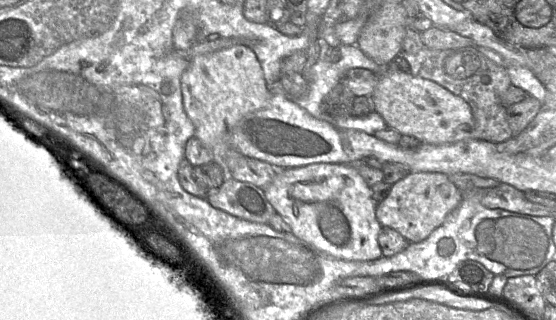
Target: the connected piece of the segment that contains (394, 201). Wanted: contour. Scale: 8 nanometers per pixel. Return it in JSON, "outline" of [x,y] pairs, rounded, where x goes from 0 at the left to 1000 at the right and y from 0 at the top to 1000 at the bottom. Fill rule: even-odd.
{"outline":[[[788,538],[736,541],[703,578],[698,613],[676,644],[676,678],[687,709],[718,725],[736,759],[764,750],[833,625],[829,597],[809,566],[808,550]]]}

